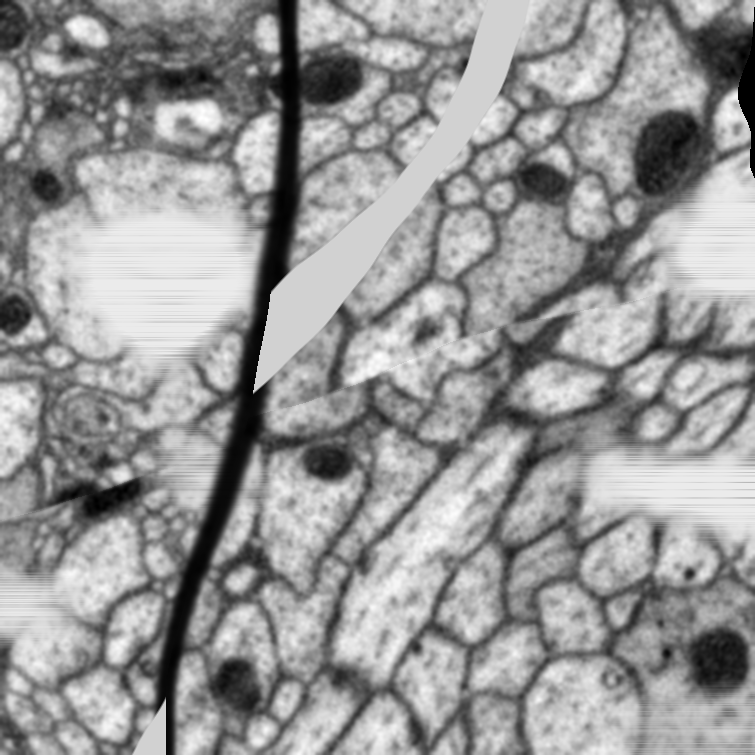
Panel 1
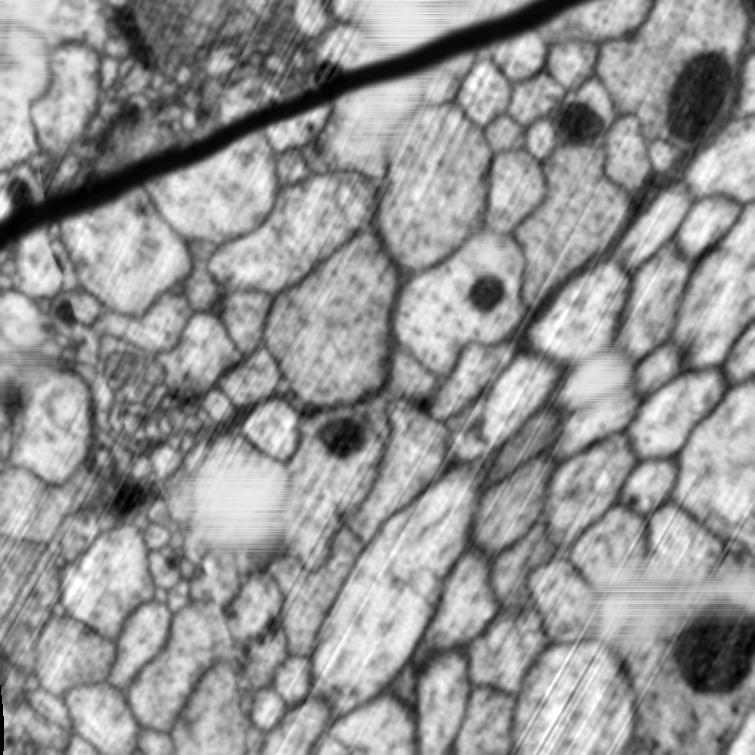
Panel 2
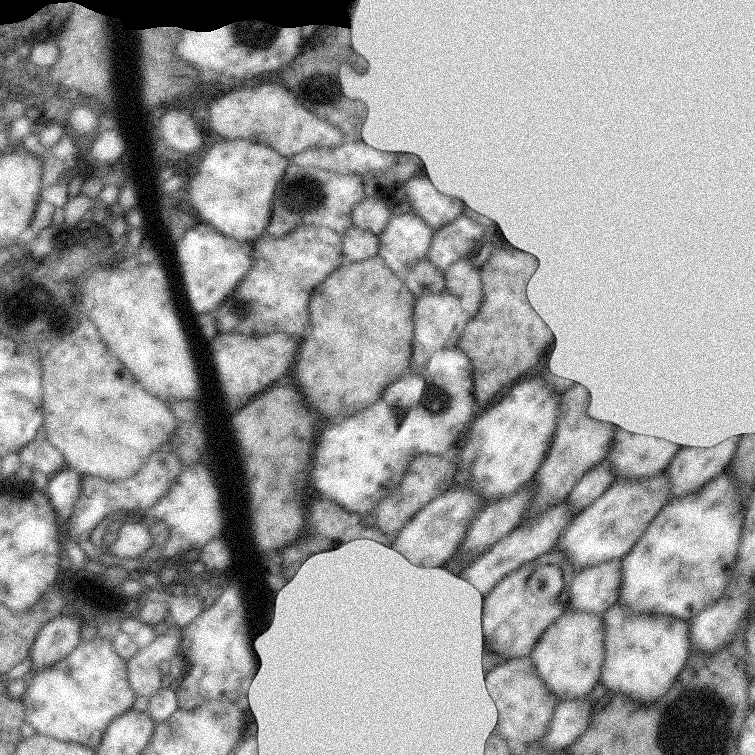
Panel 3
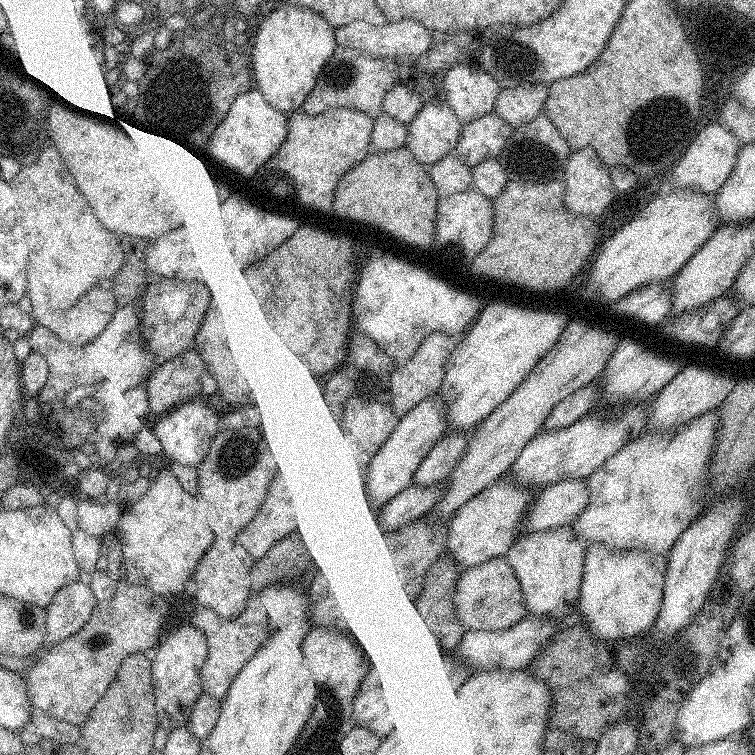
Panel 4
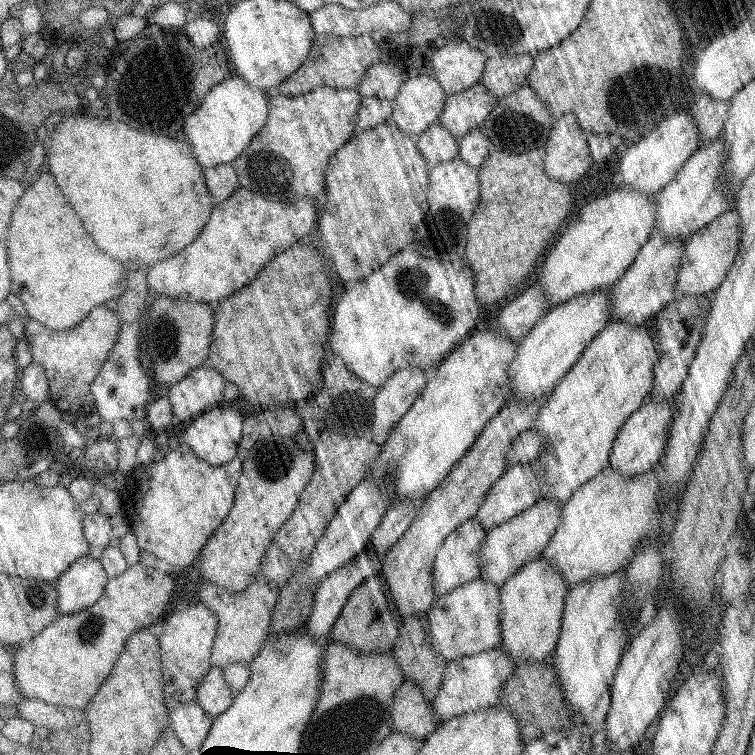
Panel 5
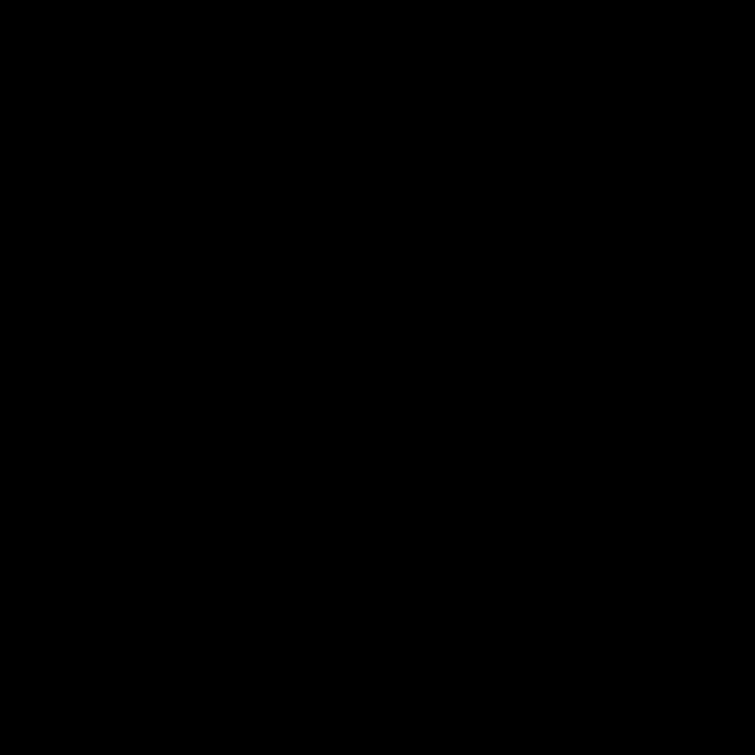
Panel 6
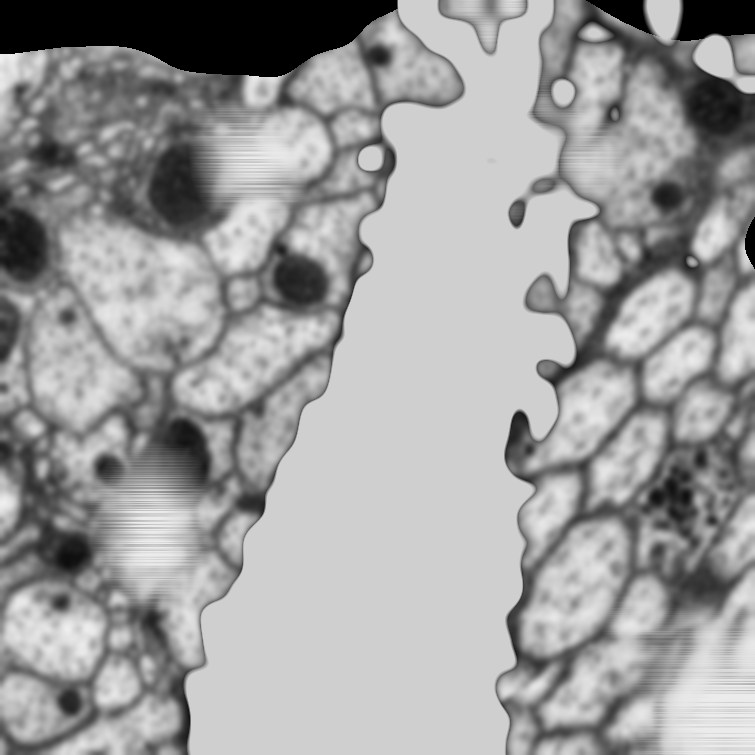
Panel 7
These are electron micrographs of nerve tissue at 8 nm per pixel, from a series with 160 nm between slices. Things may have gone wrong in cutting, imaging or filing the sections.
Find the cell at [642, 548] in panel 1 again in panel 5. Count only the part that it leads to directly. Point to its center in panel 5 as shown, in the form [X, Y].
[531, 601]

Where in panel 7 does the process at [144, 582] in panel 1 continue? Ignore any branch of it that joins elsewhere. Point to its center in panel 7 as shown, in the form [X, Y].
[48, 627]

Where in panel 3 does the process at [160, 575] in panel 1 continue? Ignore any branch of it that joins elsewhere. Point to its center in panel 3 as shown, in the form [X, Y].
[144, 667]

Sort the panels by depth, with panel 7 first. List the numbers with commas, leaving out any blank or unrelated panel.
7, 5, 4, 3, 2, 1

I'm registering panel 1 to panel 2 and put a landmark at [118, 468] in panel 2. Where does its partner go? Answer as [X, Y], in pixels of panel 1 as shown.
[59, 463]

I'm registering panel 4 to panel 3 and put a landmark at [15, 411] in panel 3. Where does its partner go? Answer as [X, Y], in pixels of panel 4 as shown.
[7, 265]

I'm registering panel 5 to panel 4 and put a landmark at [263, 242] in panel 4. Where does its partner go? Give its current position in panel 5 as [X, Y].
[246, 279]

